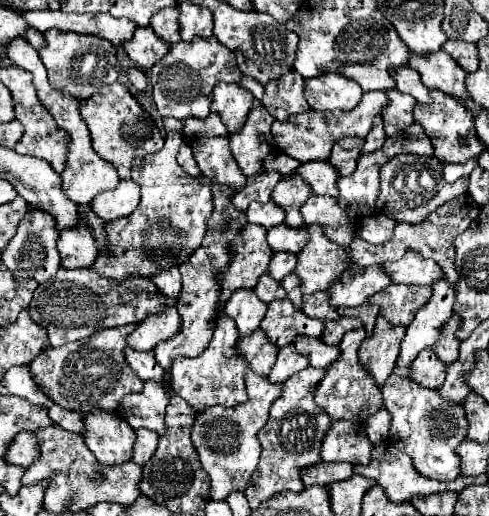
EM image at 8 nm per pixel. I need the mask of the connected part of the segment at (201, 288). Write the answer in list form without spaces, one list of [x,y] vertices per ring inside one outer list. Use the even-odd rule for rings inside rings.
[[[225,191],[213,193],[213,215],[207,221],[207,233],[203,237],[201,247],[185,261],[179,265],[181,277],[183,277],[183,289],[177,297],[177,311],[181,315],[181,331],[177,335],[173,335],[171,339],[159,343],[153,353],[157,363],[163,367],[163,371],[167,373],[171,369],[171,363],[179,357],[179,355],[199,355],[207,343],[211,341],[213,335],[213,325],[215,325],[215,307],[219,305],[219,281],[215,279],[219,271],[225,271],[227,267],[227,259],[229,259],[229,243],[231,239],[235,239],[235,235],[243,229],[243,225],[247,223],[245,213],[237,211],[231,203],[233,193]]]

